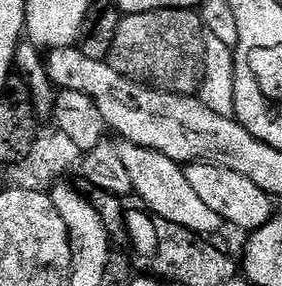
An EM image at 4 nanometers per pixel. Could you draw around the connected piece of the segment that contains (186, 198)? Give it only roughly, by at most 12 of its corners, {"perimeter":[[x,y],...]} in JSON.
{"perimeter":[[116,148],[151,215],[199,237],[223,230],[164,153]]}

